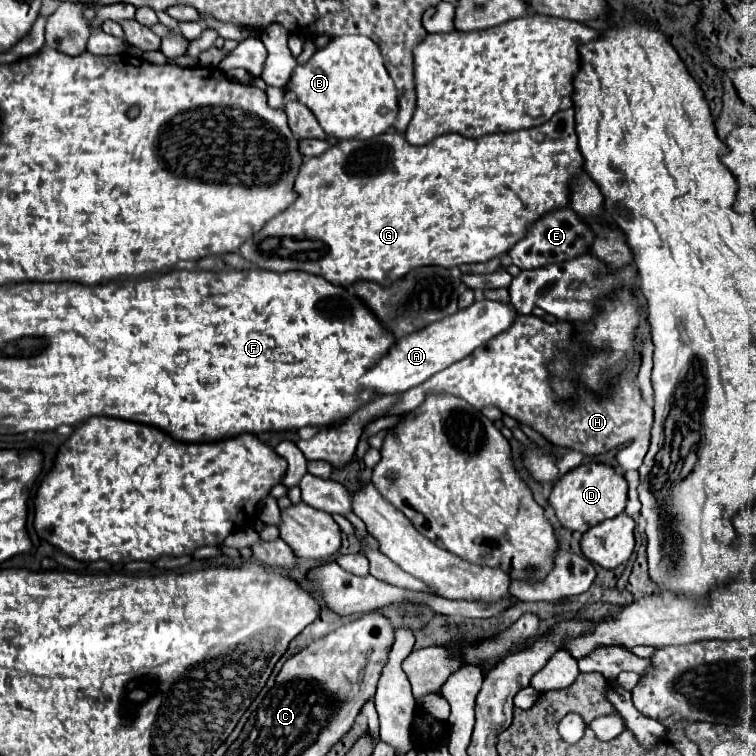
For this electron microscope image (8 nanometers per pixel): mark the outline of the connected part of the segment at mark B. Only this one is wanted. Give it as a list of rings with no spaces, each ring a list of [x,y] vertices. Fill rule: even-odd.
[[[338,36],[324,48],[316,50],[306,64],[298,64],[288,80],[286,102],[296,100],[312,110],[324,132],[336,140],[368,140],[386,132],[398,116],[398,94],[394,80],[388,76],[378,44],[366,36]]]

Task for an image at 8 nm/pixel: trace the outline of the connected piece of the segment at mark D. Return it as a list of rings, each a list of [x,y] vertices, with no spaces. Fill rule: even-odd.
[[[588,460],[580,464],[578,468],[566,472],[564,476],[560,476],[554,482],[552,494],[548,500],[564,528],[586,532],[588,528],[622,514],[626,506],[626,498],[628,498],[626,492],[628,492],[628,484],[624,476],[620,476],[610,464]]]

